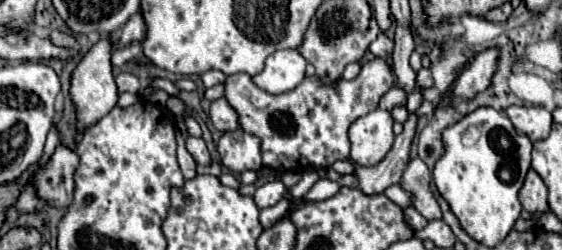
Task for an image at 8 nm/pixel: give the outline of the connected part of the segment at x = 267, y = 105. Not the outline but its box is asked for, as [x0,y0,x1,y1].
[224,58,394,170]

